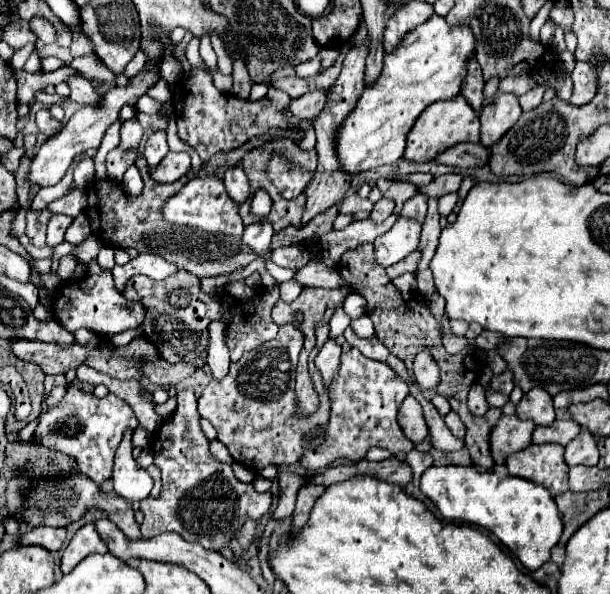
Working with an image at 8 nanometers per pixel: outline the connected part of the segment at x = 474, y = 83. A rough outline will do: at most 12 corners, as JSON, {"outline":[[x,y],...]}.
{"outline":[[468,58],[470,74],[462,82],[460,94],[480,112],[484,94],[480,64]]}

